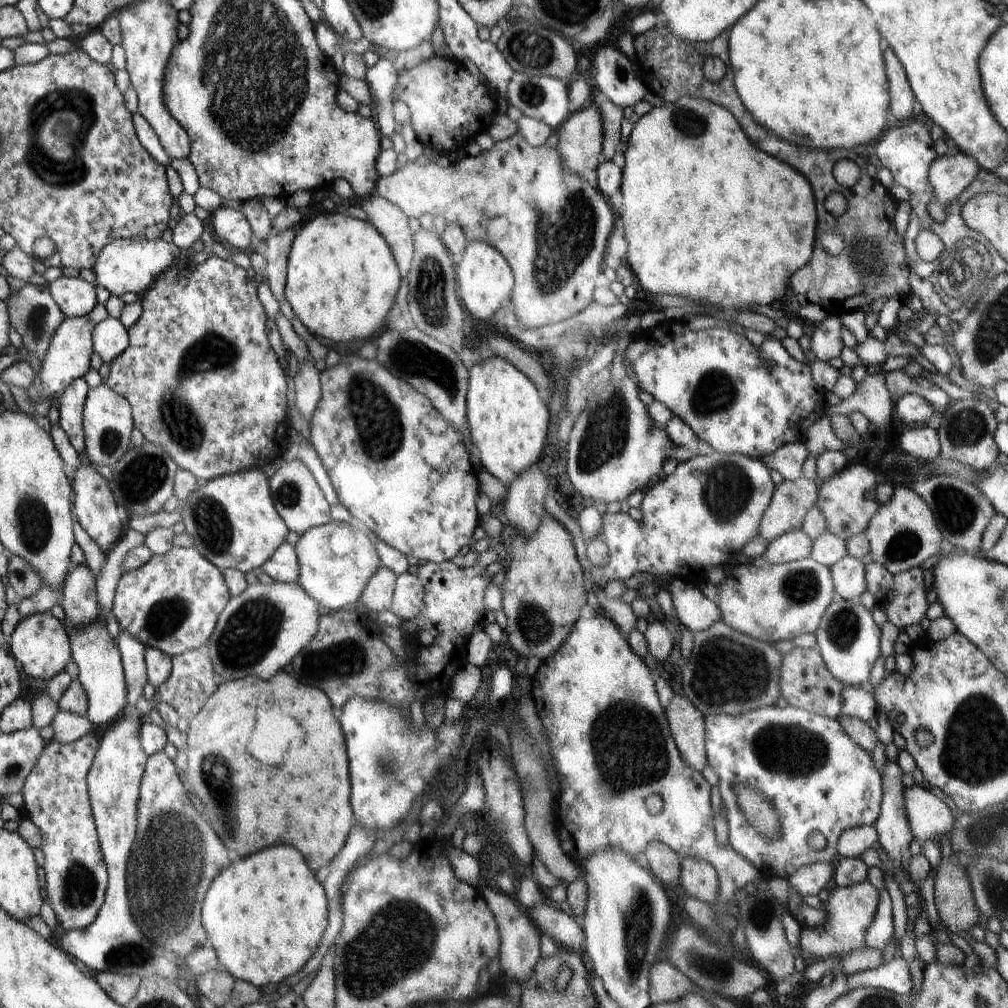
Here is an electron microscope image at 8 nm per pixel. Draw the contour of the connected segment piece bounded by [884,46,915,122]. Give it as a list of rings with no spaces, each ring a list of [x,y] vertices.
[[[888,46],[884,48],[886,72],[888,72],[888,92],[890,114],[903,122],[913,118],[915,97],[902,64]]]

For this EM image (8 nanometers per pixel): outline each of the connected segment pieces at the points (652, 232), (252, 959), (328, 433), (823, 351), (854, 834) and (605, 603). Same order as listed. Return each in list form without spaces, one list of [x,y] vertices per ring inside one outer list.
[[[684,96],[677,102],[656,104],[648,114],[639,119],[633,124],[634,129],[628,140],[628,150],[624,152],[626,166],[622,169],[621,182],[623,202],[616,212],[621,216],[624,238],[628,242],[628,252],[626,252],[624,262],[639,280],[641,289],[652,294],[676,294],[676,296],[692,298],[692,300],[702,302],[704,306],[714,306],[718,310],[742,311],[746,310],[745,307],[756,304],[767,308],[773,305],[789,288],[789,279],[796,270],[801,270],[812,258],[812,246],[816,238],[816,206],[814,206],[814,196],[812,196],[812,188],[808,180],[802,174],[798,174],[794,168],[790,168],[788,164],[758,150],[744,136],[734,116],[726,108],[706,98]]]
[[[272,846],[240,862],[228,866],[218,874],[208,888],[201,909],[201,922],[206,936],[218,956],[220,965],[234,978],[257,988],[268,984],[279,986],[297,974],[312,958],[328,927],[328,900],[321,884],[304,856],[292,846]]]
[[[344,356],[336,366],[326,368],[320,373],[321,398],[312,412],[310,418],[309,444],[316,452],[318,458],[332,482],[332,487],[340,500],[340,505],[346,508],[353,518],[364,523],[374,535],[382,539],[388,546],[399,550],[406,557],[414,557],[425,560],[427,563],[442,563],[451,561],[458,556],[463,546],[472,546],[474,543],[474,531],[479,526],[480,516],[475,506],[476,495],[479,493],[479,482],[476,480],[477,473],[469,460],[462,438],[458,430],[444,420],[444,416],[436,411],[436,408],[428,401],[426,396],[412,388],[408,382],[392,372],[388,372],[384,366],[380,366],[376,360],[362,360],[358,356]]]
[[[829,316],[816,325],[814,335],[810,338],[810,350],[817,360],[830,363],[840,357],[843,350],[841,338],[841,322],[839,316]]]
[[[873,825],[848,829],[840,836],[837,853],[839,857],[861,858],[868,848],[879,846],[879,837]]]
[[[594,584],[593,592],[601,605],[600,611],[603,611],[607,618],[612,620],[619,631],[627,638],[638,622],[638,617],[634,614],[632,606],[621,602],[620,598],[608,598],[604,591]]]

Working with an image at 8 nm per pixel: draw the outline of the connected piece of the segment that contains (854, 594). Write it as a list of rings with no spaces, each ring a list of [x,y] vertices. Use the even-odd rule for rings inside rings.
[[[847,555],[830,568],[839,598],[859,598],[866,589],[866,566],[861,559]]]

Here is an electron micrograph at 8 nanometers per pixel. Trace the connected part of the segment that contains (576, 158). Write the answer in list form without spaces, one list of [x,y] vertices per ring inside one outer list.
[[[594,104],[572,113],[556,130],[558,152],[570,172],[583,176],[584,170],[595,170],[602,159],[604,130],[602,116]]]

